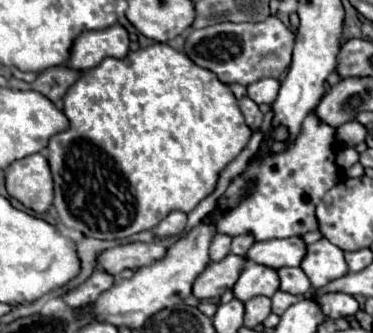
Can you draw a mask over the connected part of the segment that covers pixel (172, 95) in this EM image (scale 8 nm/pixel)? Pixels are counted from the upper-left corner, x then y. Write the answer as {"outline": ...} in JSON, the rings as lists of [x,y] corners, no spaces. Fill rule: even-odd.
{"outline":[[[153,43],[145,49],[129,53],[123,59],[113,59],[113,57],[103,59],[97,67],[85,71],[81,79],[69,87],[69,91],[63,97],[63,111],[71,123],[71,135],[59,135],[59,133],[53,135],[49,139],[49,157],[47,157],[55,181],[53,207],[57,209],[59,221],[65,227],[77,229],[85,237],[95,237],[95,239],[125,239],[129,235],[153,229],[171,211],[183,211],[183,213],[193,211],[201,199],[205,199],[215,191],[219,173],[225,169],[227,163],[231,163],[241,153],[241,149],[247,145],[251,137],[251,129],[245,125],[237,99],[231,93],[231,89],[225,83],[221,83],[215,73],[209,73],[209,69],[201,69],[193,65],[193,61],[189,61],[185,53],[175,51],[167,43]]]}

